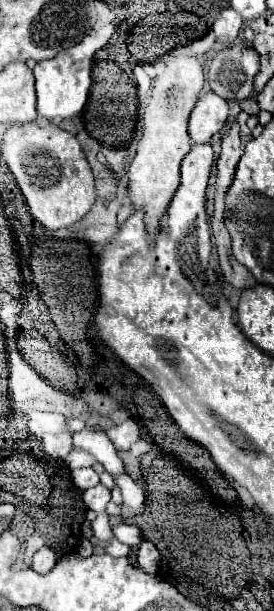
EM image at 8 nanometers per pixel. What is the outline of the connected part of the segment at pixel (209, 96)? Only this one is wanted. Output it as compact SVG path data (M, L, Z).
M206 92L198 98L190 120L188 134L192 144L210 144L212 134L224 128L228 120L228 102L212 92Z

